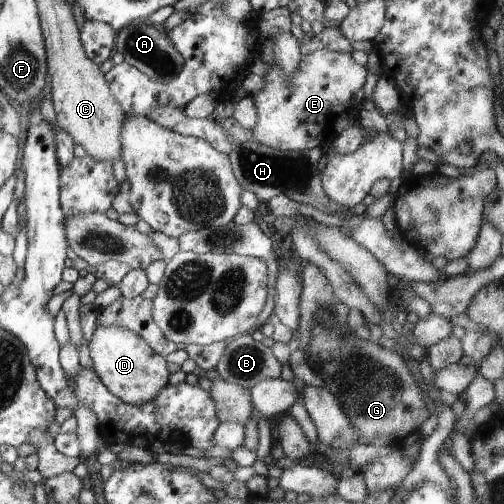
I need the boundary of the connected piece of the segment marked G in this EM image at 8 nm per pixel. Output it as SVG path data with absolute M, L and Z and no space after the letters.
M301 263L300 268L300 320L294 338L298 339L299 348L305 352L310 368L320 376L325 387L336 397L339 408L343 408L351 422L356 425L360 443L377 447L399 446L408 434L418 432L422 422L432 414L422 400L417 380L402 356L370 340L358 338L349 329L346 318L351 308L338 300L322 269L314 263Z

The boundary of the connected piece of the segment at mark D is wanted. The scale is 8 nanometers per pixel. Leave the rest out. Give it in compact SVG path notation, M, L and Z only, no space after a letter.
M96 325L88 347L92 370L104 386L124 402L139 405L151 401L168 385L170 371L166 358L156 354L141 336L127 328Z

